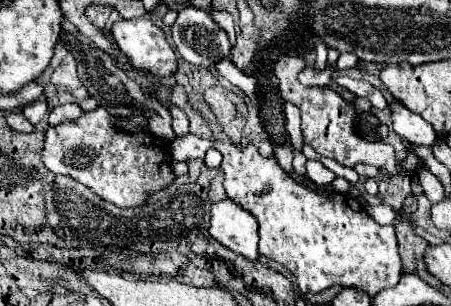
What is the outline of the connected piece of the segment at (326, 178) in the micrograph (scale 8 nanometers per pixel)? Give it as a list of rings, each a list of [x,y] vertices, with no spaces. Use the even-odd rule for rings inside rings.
[[[308,160],[308,162],[306,162],[306,174],[308,174],[308,178],[310,178],[314,184],[318,184],[318,186],[328,186],[328,184],[336,178],[336,174],[334,174],[332,170],[328,170],[326,166],[322,166],[322,164],[316,162],[316,160]]]

